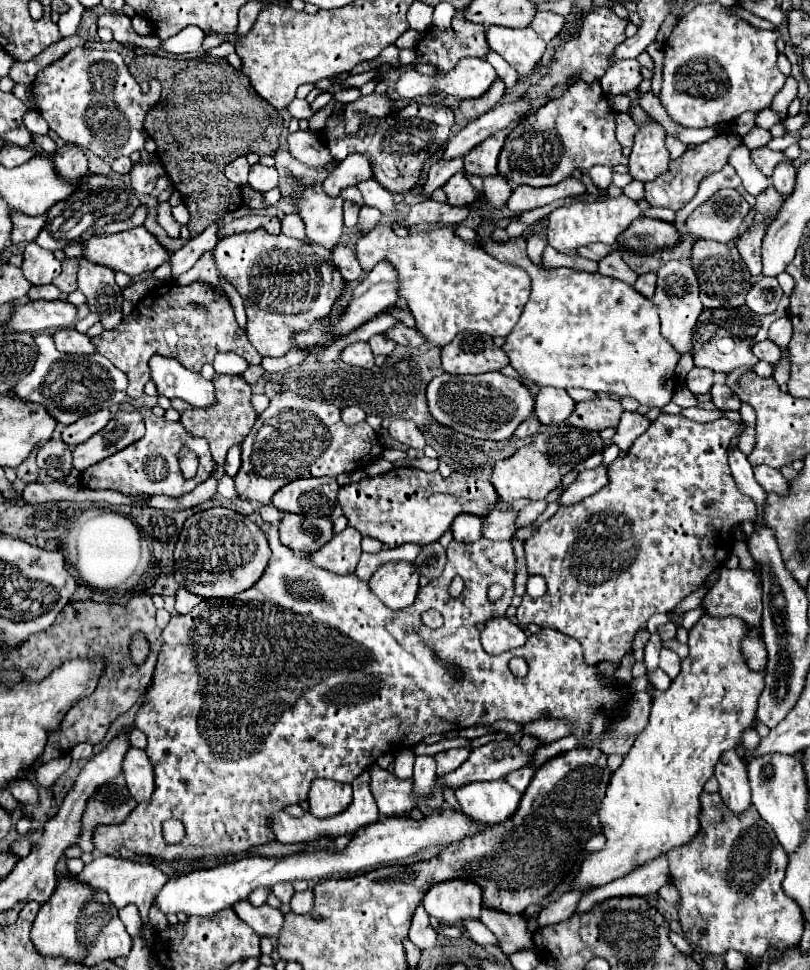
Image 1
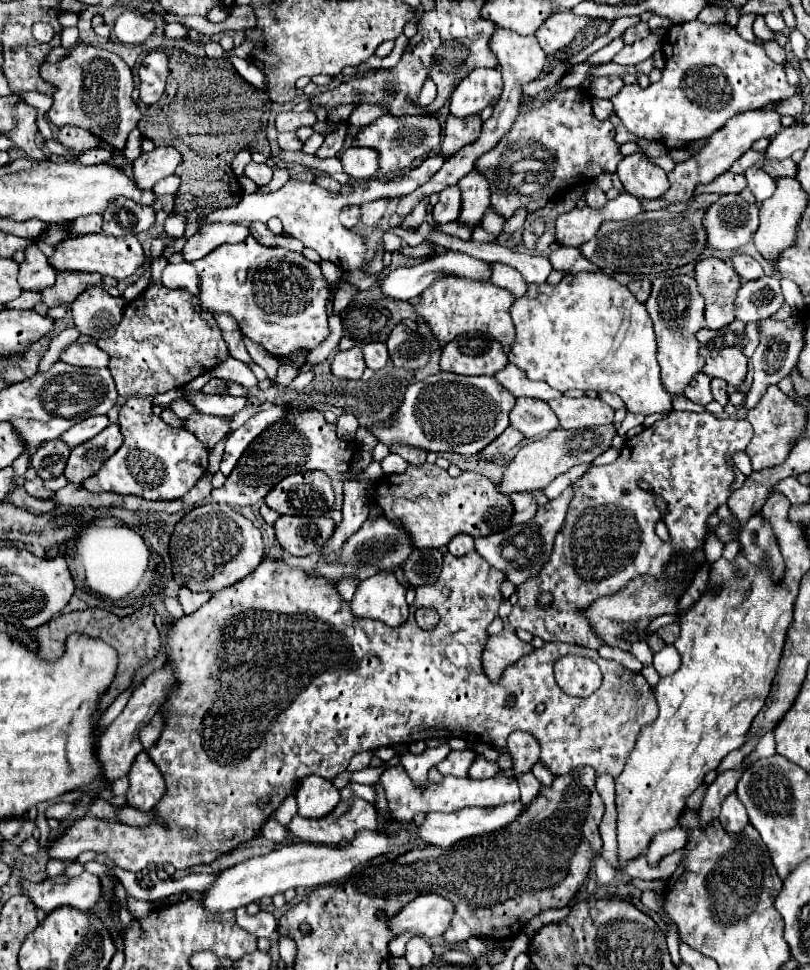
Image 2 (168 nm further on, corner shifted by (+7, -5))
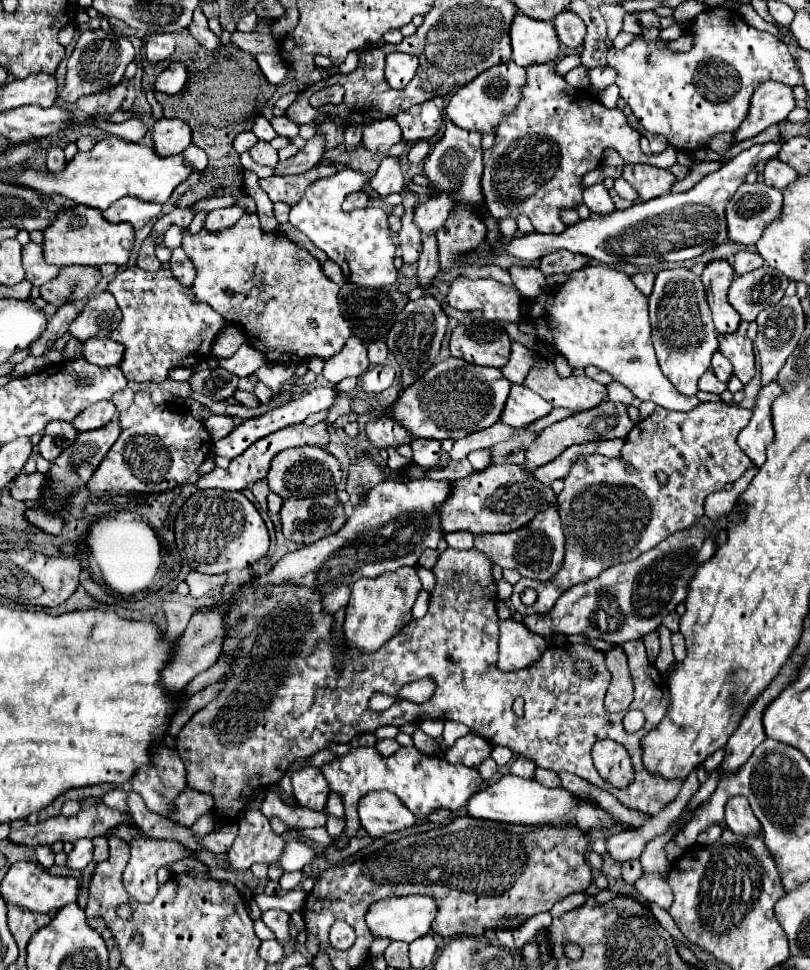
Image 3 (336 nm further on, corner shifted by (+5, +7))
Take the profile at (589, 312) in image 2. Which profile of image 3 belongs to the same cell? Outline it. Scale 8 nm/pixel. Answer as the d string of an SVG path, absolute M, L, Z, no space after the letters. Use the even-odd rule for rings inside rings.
M587 265L585 269L573 271L569 281L553 291L545 291L537 297L521 297L523 305L527 307L527 321L533 325L531 335L545 341L547 345L553 345L571 365L571 369L585 369L589 365L599 367L615 377L621 385L625 385L637 399L641 401L653 401L659 407L675 409L675 411L687 411L697 407L699 399L695 395L683 395L679 393L661 373L655 349L651 343L651 323L649 323L649 311L647 311L647 297L637 291L629 275L623 271L611 269L611 267L595 267Z

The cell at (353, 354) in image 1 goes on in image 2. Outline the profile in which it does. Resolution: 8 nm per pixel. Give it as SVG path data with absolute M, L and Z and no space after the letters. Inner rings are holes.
M357 345L353 349L349 349L349 351L337 353L335 359L333 359L333 363L331 363L331 373L335 377L339 377L339 379L349 379L349 381L361 379L363 369L365 369L363 351Z

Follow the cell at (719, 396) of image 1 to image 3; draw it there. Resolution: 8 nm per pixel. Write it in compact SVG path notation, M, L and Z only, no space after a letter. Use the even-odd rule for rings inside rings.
M715 353L715 355L713 355L713 365L711 365L711 369L715 371L717 379L723 381L723 383L727 383L729 377L731 377L731 373L733 373L733 367L731 367L729 359L725 359L721 353Z

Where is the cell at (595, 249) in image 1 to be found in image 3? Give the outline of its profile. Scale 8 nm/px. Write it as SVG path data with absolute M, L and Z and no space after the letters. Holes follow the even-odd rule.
M559 249L559 251L553 251L553 253L545 255L541 259L539 269L545 275L553 275L553 273L573 273L577 269L583 269L587 263L589 263L589 257L577 255L577 253L565 251L565 249Z

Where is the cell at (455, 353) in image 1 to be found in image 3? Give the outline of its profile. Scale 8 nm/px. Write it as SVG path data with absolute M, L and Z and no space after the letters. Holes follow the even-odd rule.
M477 319L453 329L449 349L453 357L475 365L503 367L509 361L511 339L501 323Z

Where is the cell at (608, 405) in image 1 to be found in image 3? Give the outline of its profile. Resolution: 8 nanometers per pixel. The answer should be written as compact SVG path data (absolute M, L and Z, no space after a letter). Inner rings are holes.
M539 361L527 375L525 385L549 401L553 407L565 407L581 413L601 405L607 399L607 387L589 377L561 379L551 361Z

